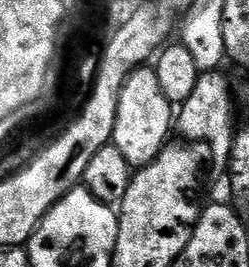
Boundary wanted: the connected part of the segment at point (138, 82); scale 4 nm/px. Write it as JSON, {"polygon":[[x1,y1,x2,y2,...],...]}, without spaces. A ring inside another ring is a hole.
{"polygon":[[140,68,135,70,129,76,129,80,124,82,123,91,119,97,114,146,121,148,121,156,125,156,125,160,129,160,132,168,138,168,147,166,162,152,164,146,168,145,170,138,167,137,170,134,173,134,173,104,167,99,165,92,161,92,161,84,157,84,154,69]]}

